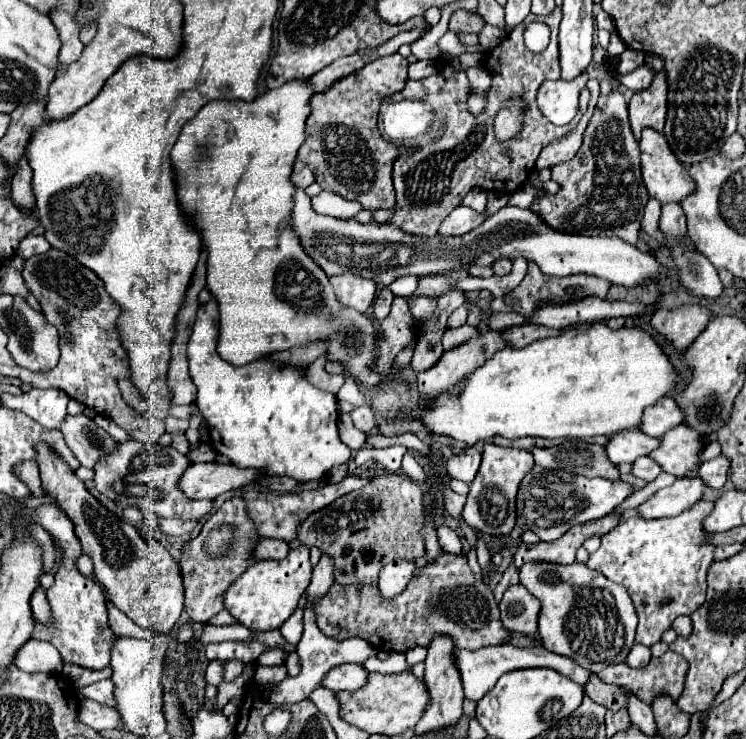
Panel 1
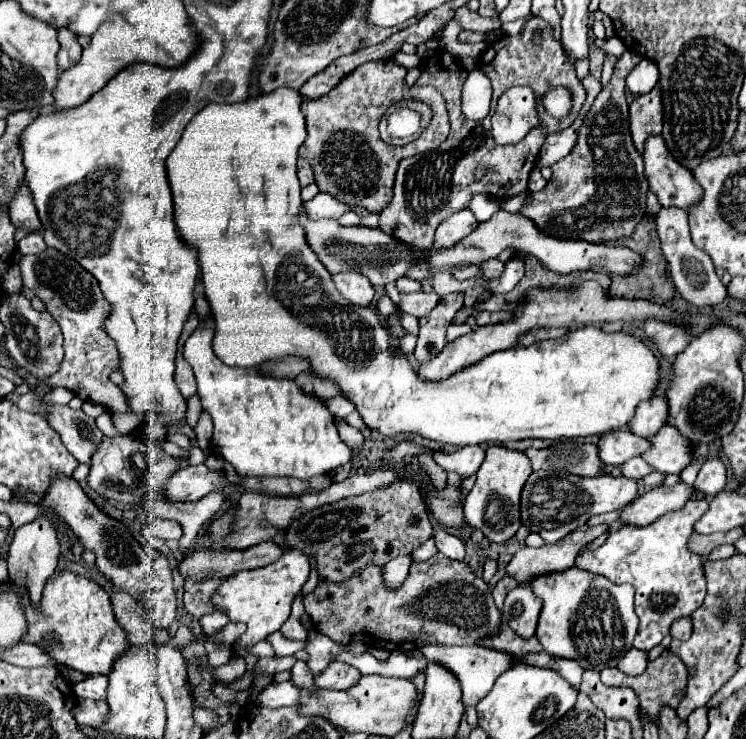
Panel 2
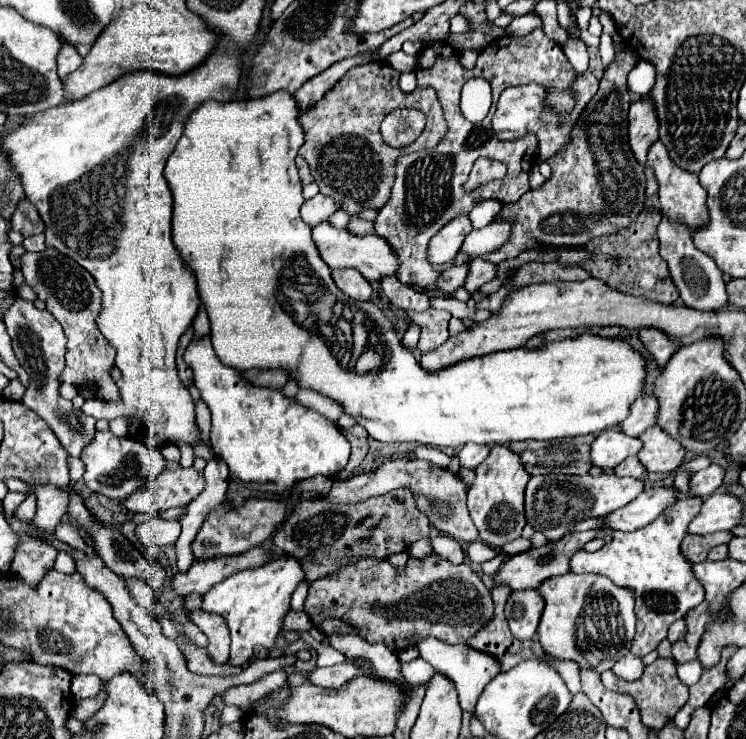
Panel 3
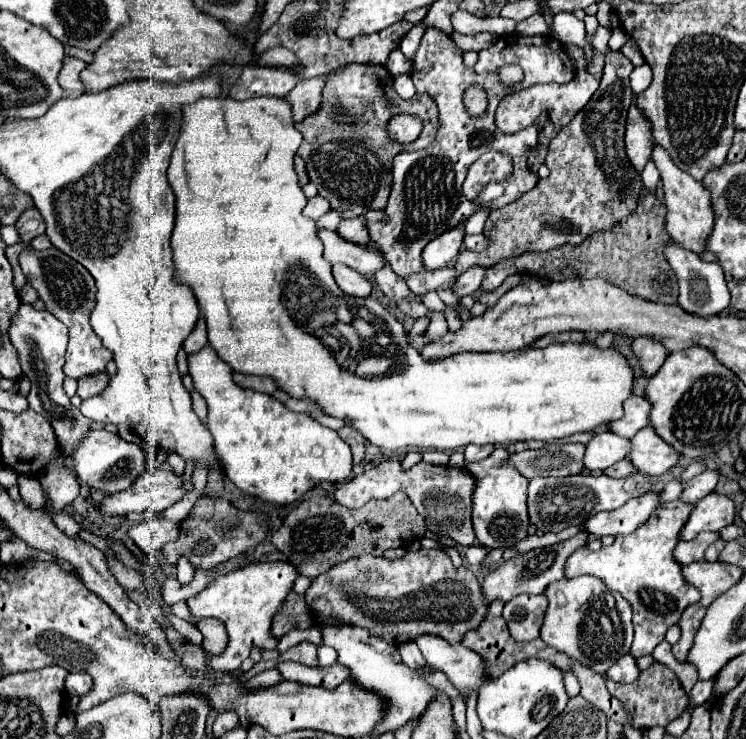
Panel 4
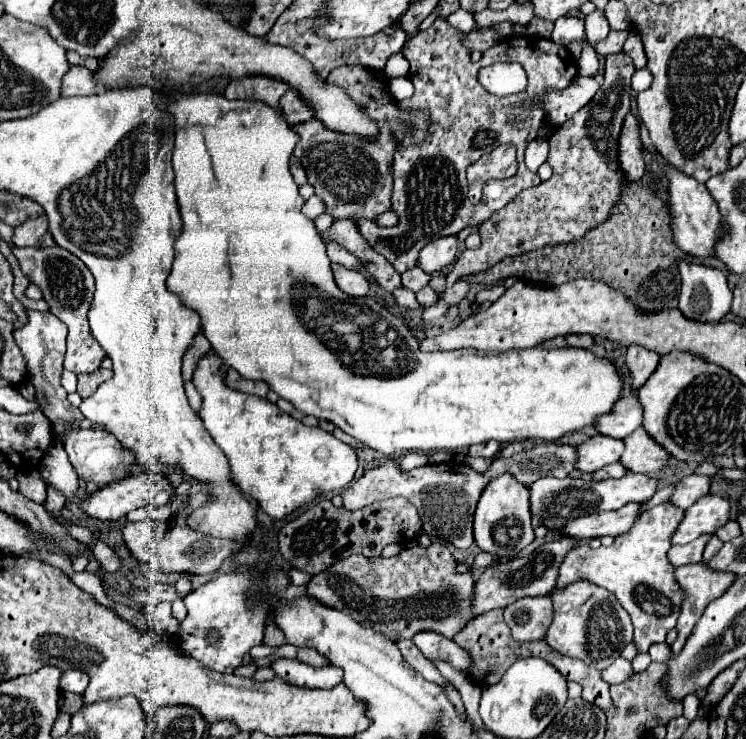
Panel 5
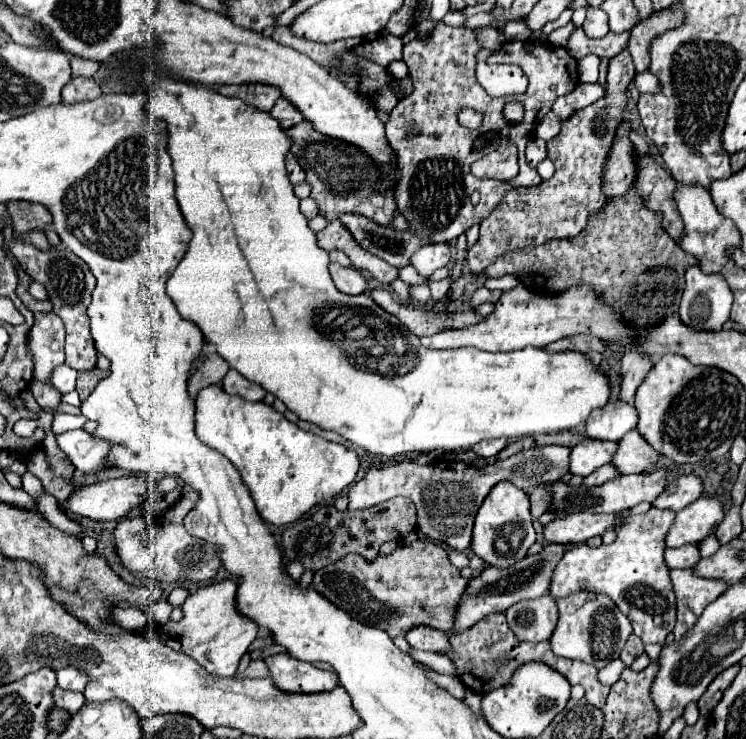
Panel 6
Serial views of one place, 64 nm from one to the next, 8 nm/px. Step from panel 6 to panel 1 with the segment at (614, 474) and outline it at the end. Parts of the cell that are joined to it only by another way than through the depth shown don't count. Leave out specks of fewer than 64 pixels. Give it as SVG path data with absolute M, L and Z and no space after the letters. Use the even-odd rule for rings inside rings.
M640 456L638 460L634 460L634 468L632 468L632 474L646 480L646 482L652 482L658 478L658 474L662 472L662 468L658 468L656 460L652 460L650 456Z

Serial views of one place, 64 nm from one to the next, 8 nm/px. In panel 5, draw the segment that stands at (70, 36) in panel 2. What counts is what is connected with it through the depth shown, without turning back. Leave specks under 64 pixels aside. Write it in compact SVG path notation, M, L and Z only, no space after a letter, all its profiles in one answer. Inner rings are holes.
M70 66L62 80L62 96L86 96L94 92L96 84L92 80L92 72L84 66Z

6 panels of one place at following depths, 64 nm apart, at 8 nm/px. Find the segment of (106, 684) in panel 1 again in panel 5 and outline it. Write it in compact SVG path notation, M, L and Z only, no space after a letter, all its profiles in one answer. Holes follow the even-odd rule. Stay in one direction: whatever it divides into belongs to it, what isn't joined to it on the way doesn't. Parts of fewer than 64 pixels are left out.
M66 670L64 676L60 678L60 688L74 694L82 694L86 686L88 686L88 676L80 670Z

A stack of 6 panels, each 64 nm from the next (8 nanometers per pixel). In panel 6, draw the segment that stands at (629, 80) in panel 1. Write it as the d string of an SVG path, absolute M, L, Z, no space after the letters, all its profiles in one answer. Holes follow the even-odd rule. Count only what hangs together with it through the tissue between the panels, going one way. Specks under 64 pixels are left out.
M648 70L642 74L636 74L634 84L636 84L638 92L658 92L658 80Z

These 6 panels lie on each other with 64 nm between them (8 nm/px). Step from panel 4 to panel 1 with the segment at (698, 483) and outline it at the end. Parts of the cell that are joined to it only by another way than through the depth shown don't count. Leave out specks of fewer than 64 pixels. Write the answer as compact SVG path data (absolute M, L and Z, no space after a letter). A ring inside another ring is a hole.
M720 454L720 456L704 462L704 464L700 466L698 476L700 476L710 488L716 488L716 490L718 490L718 488L724 486L726 476L728 476L728 470L730 470L730 460L728 460L728 456Z

